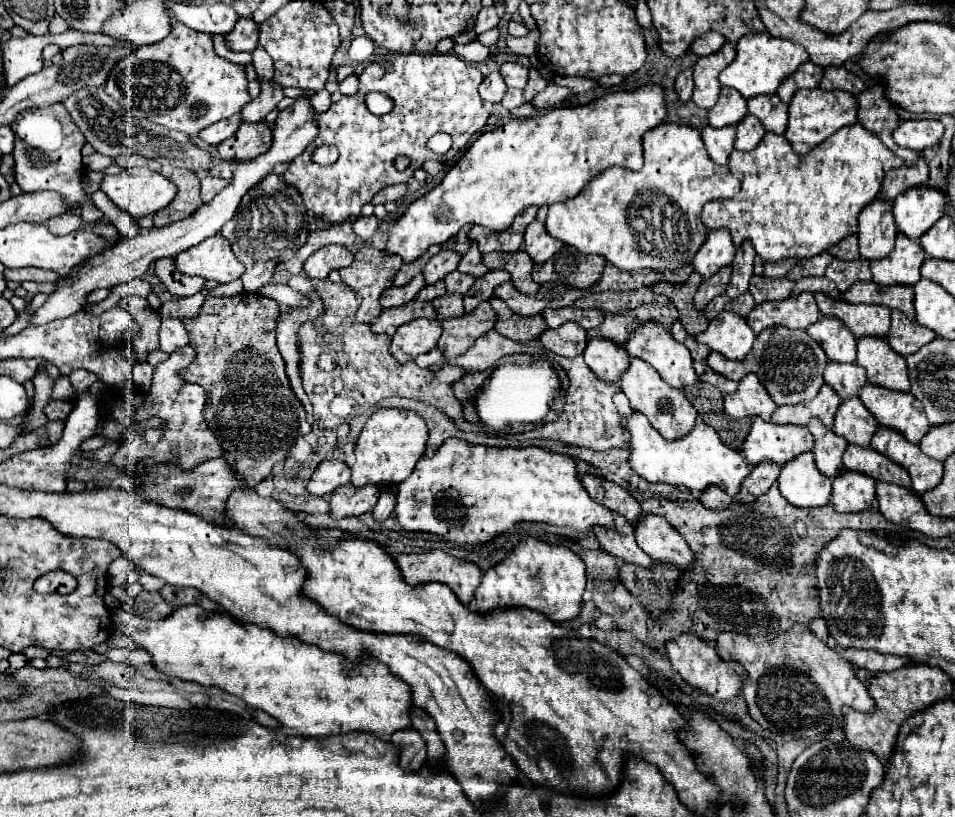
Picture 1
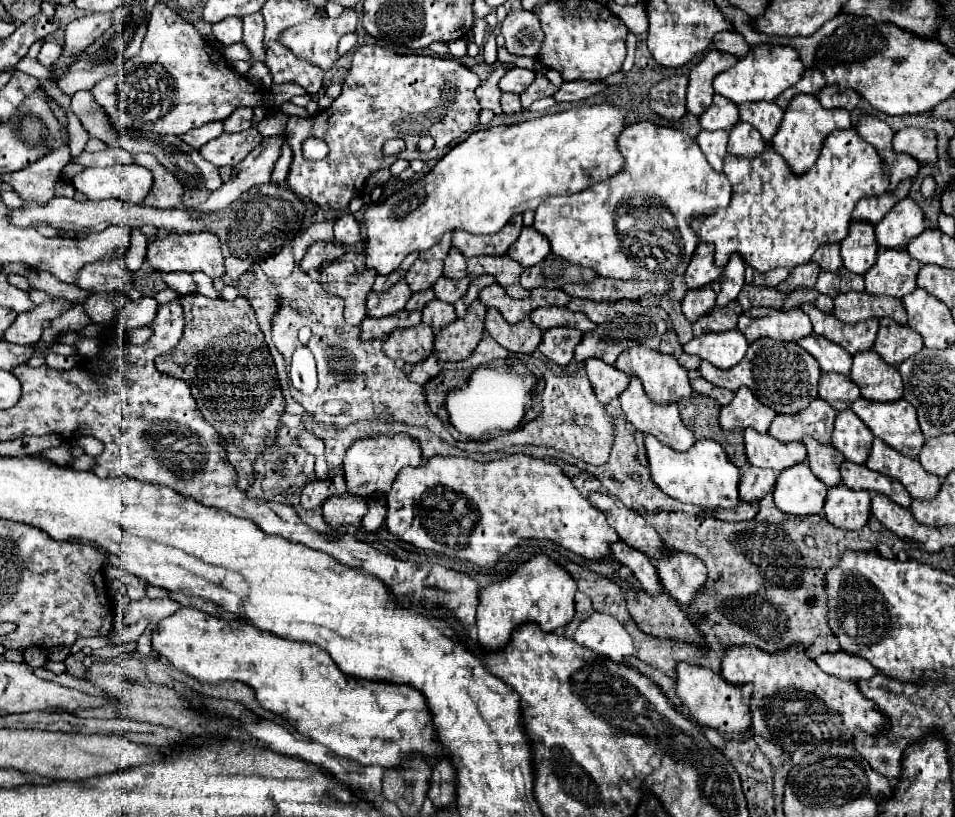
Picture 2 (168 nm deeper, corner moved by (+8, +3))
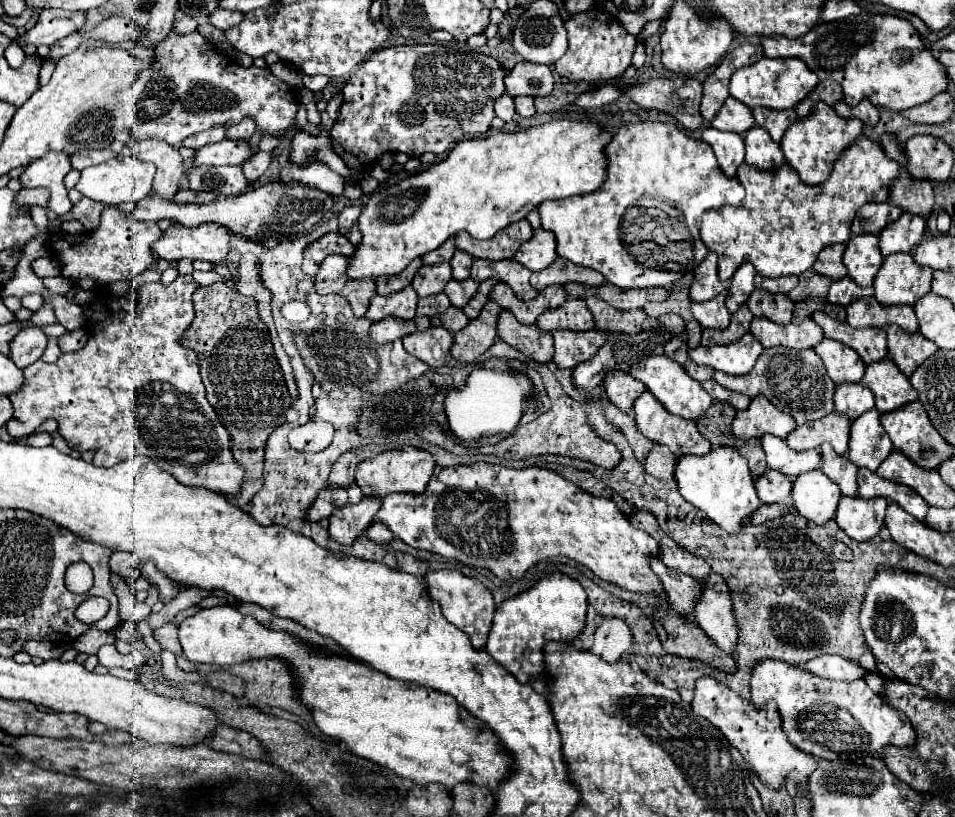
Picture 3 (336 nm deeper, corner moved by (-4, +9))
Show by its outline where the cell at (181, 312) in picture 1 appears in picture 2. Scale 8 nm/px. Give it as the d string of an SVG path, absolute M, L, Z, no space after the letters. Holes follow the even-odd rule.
M194 273L192 275L194 277L194 283L196 283L196 287L198 287L198 293L202 293L202 295L206 295L206 297L218 297L218 291L214 289L214 283L212 283L212 279L210 277L206 277L204 273Z

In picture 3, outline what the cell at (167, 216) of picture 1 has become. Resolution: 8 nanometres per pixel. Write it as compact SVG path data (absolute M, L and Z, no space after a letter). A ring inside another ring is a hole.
M132 135L128 137L126 145L134 151L138 159L152 161L156 165L156 177L152 189L162 199L172 199L184 175L182 155L178 153L178 149L162 139L134 139Z

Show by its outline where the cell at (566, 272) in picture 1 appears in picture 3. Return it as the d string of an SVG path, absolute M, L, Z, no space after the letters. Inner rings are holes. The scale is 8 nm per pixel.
M556 259L550 267L538 271L538 273L532 273L532 277L530 277L530 285L538 291L542 291L548 285L566 285L570 281L576 281L582 285L592 285L592 287L606 283L598 271L582 269L574 263L568 263L566 259Z

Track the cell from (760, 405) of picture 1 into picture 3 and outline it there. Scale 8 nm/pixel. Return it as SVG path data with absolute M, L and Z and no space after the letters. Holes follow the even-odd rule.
M762 395L754 397L750 407L746 411L738 411L736 419L732 423L734 437L748 441L748 439L760 439L762 435L770 433L780 439L786 439L790 431L794 431L796 423L786 413L778 411L768 399Z

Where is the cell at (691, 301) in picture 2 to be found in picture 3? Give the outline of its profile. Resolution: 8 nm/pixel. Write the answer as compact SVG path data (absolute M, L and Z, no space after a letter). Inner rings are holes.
M726 293L706 303L692 303L692 315L702 329L726 329L730 325L730 313L724 307Z

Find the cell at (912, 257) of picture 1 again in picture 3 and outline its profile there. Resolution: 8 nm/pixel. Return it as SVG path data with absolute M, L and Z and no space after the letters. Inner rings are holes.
M890 255L884 259L876 279L874 297L882 305L914 305L930 291L932 269L920 267L910 255Z

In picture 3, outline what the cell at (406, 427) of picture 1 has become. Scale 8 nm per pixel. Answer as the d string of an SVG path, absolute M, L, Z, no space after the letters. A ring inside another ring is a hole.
M402 447L396 451L386 451L374 459L368 459L356 469L356 485L362 489L366 497L382 497L388 493L422 493L434 473L434 459L426 451L418 451L414 447Z

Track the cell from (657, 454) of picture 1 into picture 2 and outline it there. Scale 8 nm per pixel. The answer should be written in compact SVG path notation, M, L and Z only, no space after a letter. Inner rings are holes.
M644 433L644 447L648 457L648 469L652 481L670 497L680 499L682 503L696 505L700 509L714 507L736 507L738 499L738 479L740 469L732 465L724 449L716 441L696 441L690 451L674 451L662 447L662 443Z

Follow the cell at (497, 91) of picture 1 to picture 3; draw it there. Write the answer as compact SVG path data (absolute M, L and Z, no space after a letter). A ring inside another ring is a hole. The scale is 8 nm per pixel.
M504 93L500 99L496 99L494 109L496 109L496 115L502 121L506 121L506 123L512 121L512 117L514 117L514 99L508 93Z

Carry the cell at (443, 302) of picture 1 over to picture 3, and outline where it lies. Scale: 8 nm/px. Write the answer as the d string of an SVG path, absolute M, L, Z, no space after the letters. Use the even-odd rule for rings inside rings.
M448 307L442 315L432 317L432 325L434 325L434 327L444 327L444 329L448 329L450 333L456 333L456 331L460 331L462 327L468 325L468 317L464 315L462 309L458 309L458 307Z

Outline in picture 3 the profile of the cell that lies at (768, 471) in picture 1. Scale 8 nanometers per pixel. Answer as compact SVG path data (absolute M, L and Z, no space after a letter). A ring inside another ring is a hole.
M766 469L766 473L756 479L756 491L760 501L766 505L784 503L792 493L792 481L778 471Z

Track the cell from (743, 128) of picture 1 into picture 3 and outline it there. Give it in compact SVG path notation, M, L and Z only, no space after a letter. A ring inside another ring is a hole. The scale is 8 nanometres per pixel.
M752 127L744 135L746 143L746 163L754 165L758 169L776 169L784 165L784 153L778 143L774 143L768 135L768 131L762 131L762 127Z

